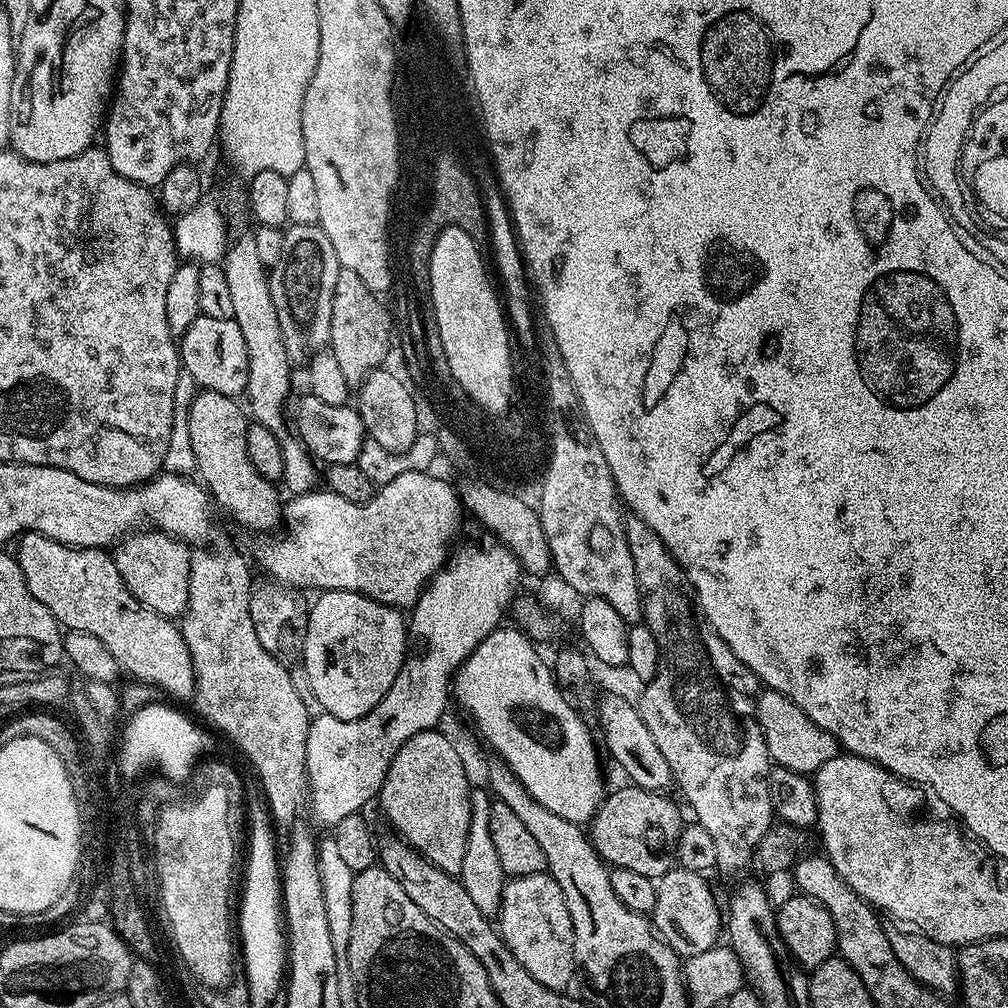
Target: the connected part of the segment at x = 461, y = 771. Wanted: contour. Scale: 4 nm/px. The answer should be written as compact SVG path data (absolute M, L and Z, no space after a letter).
M440 730L414 734L404 743L402 750L394 754L390 770L380 788L378 805L384 811L386 819L392 823L391 831L400 839L415 848L434 866L444 872L458 874L462 870L462 858L466 858L466 838L470 830L470 798L472 788L468 784L468 772L464 769L464 760L460 752L440 733Z

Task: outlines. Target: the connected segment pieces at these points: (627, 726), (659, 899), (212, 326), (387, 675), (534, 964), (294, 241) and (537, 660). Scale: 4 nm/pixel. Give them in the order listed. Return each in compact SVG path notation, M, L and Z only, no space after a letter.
M604 696L600 700L600 730L604 734L604 742L608 752L616 759L616 764L629 776L631 783L637 788L645 788L651 792L664 792L671 789L674 777L670 770L670 762L666 762L662 750L658 750L658 742L646 730L646 722L642 722L642 714L635 703L632 704L624 696Z
M673 866L665 876L661 876L656 884L656 908L650 914L655 931L661 940L675 950L677 956L687 958L694 954L702 954L706 950L717 947L722 936L722 908L716 905L716 896L707 884L705 877L699 872L691 872L679 866Z
M201 314L190 322L190 330L186 330L178 340L178 351L183 371L194 378L197 389L206 392L217 392L236 398L248 387L248 351L246 338L242 338L242 330L234 319L210 318Z
M321 591L308 610L308 629L304 643L302 667L306 670L314 698L318 698L321 709L334 718L353 720L362 718L390 690L398 670L404 665L408 651L406 616L399 608L391 608L377 600L366 598L357 592Z
M547 871L529 876L514 876L505 883L498 913L498 931L514 958L518 958L518 962L522 962L528 973L538 982L542 982L542 986L564 990L572 976L574 980L577 975L574 926L570 922L570 910L566 910L566 898L562 898L562 886L558 886L558 882L554 882L554 878Z
M288 224L283 233L282 258L268 273L270 298L274 298L274 310L278 310L286 355L293 365L304 366L329 347L334 286L341 267L330 238L319 224Z
M501 626L493 630L470 654L464 665L456 669L454 677L454 700L468 711L476 723L480 736L493 748L495 755L510 766L520 779L520 784L546 810L558 814L581 826L587 825L604 801L606 787L600 773L600 756L592 741L592 732L584 720L572 709L572 704L563 696L553 669L536 653L537 645L527 632L519 627Z

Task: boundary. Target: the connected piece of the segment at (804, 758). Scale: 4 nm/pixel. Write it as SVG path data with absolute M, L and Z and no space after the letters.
M764 688L755 697L754 703L756 721L760 723L768 759L773 765L795 772L814 774L822 766L826 766L830 758L841 755L842 749L834 734L822 730L822 726L814 723L793 700L786 698L786 694L773 688Z

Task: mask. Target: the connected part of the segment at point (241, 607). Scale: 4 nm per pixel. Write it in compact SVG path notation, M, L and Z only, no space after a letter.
M212 548L209 552L200 552L204 550L196 550L192 552L192 561L190 562L190 594L188 595L188 607L185 608L182 619L179 621L178 627L180 633L184 636L184 641L186 642L186 646L190 650L190 658L194 662L194 674L196 675L196 691L201 693L201 696L204 696L205 707L208 712L212 714L212 718L216 720L217 724L220 724L219 733L223 732L225 729L228 729L228 732L232 733L233 739L231 743L233 745L238 746L244 751L244 756L246 759L252 763L252 768L256 771L256 776L260 781L258 781L259 787L262 789L262 795L265 800L268 801L268 810L272 813L273 821L277 825L280 824L288 824L292 819L296 816L296 811L300 808L300 803L303 805L308 798L308 771L306 770L306 734L308 733L308 726L310 723L310 714L306 710L306 706L302 706L302 698L298 698L298 690L294 690L294 682L292 681L291 671L285 665L282 665L277 662L276 659L273 658L270 654L266 654L266 650L262 650L262 642L258 642L258 634L254 634L254 622L250 622L250 598L248 597L252 593L252 589L254 587L254 579L252 580L252 572L253 569L250 567L248 569L248 564L243 560L242 557L239 556L238 553L235 552L232 548Z

